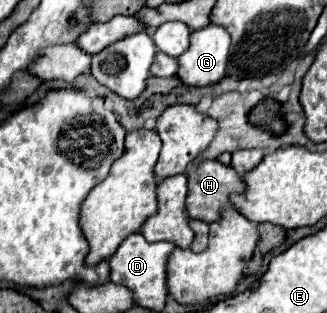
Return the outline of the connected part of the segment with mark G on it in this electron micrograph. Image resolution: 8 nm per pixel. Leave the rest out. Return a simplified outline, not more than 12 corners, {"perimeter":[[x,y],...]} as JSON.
{"perimeter":[[209,24],[191,32],[177,58],[187,86],[227,76],[231,36]]}

